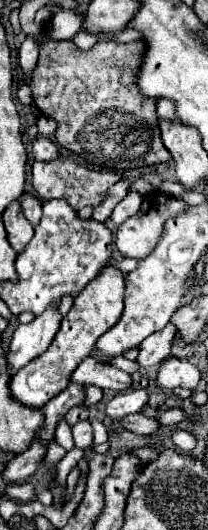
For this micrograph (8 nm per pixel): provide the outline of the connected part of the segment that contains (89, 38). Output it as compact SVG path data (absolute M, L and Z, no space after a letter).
M80 31L72 41L74 41L80 49L88 50L92 48L92 45L94 45L98 39L100 39L100 35L90 35L90 33L86 33L86 31Z

